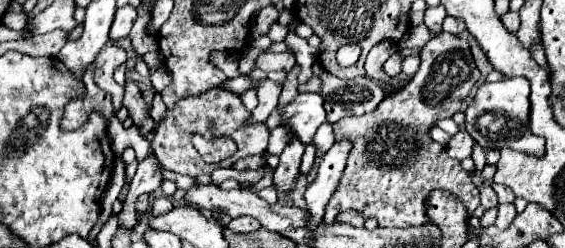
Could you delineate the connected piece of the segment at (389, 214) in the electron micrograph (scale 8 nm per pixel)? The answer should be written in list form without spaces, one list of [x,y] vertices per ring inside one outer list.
[[[451,33],[435,35],[423,49],[461,49],[461,83],[441,83],[441,79],[433,75],[435,67],[425,63],[405,87],[387,95],[375,111],[363,117],[343,117],[333,123],[335,139],[349,139],[353,147],[339,187],[327,205],[325,225],[337,223],[337,215],[343,211],[359,211],[363,219],[375,217],[381,227],[423,225],[429,223],[425,201],[435,189],[445,189],[461,199],[469,217],[473,217],[473,211],[479,207],[479,189],[473,185],[469,173],[429,135],[439,119],[451,117],[461,109],[463,99],[479,79],[479,69],[467,41]]]

